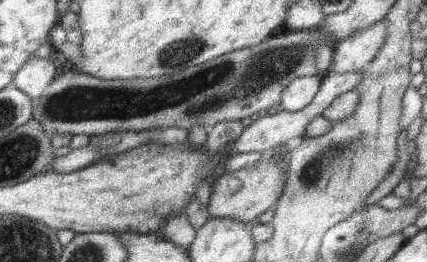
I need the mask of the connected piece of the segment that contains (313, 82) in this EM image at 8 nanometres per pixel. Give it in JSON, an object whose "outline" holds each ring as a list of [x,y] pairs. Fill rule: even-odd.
{"outline":[[[320,74],[310,77],[297,77],[290,81],[282,90],[280,101],[282,110],[295,113],[309,105],[318,92],[320,82]]]}

